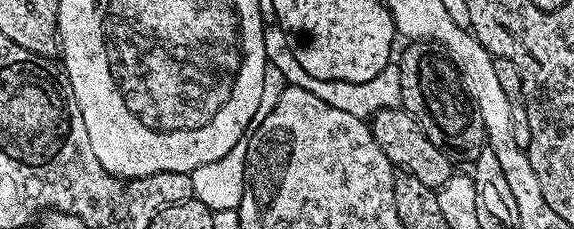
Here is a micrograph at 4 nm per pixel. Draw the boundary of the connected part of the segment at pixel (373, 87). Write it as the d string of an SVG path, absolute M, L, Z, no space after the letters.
M269 25L265 28L265 57L268 66L272 70L274 67L285 80L266 77L263 81L263 93L259 96L258 116L271 113L271 109L275 109L275 101L279 101L287 84L307 89L307 93L315 93L315 97L319 97L319 101L327 101L327 105L332 105L334 109L343 109L343 113L351 113L351 117L359 117L366 121L372 120L374 111L397 107L401 102L401 82L399 81L401 65L397 61L390 61L386 64L383 73L371 77L371 81L359 81L358 83L323 81L319 77L311 77L311 73L307 73L307 69L303 69L303 65L299 65L299 61L295 61L295 53L289 44L289 36L279 25Z

